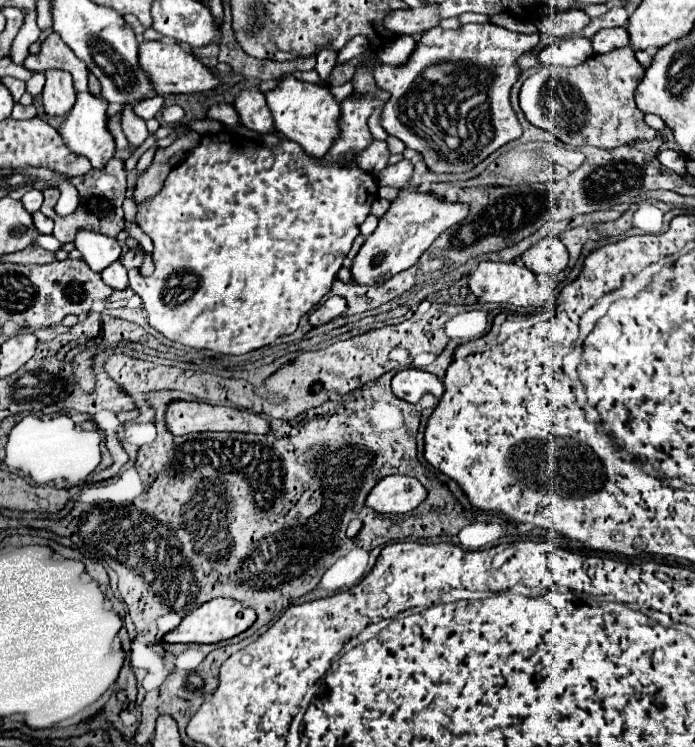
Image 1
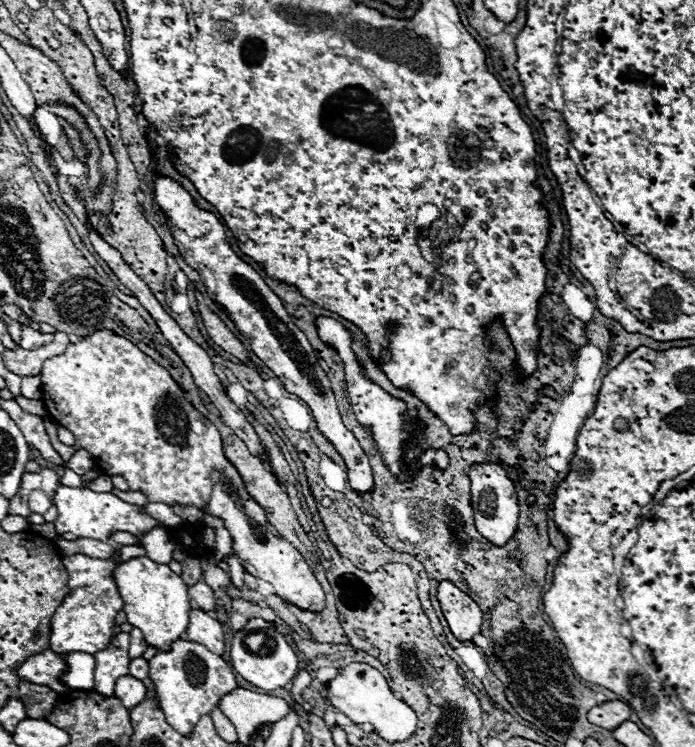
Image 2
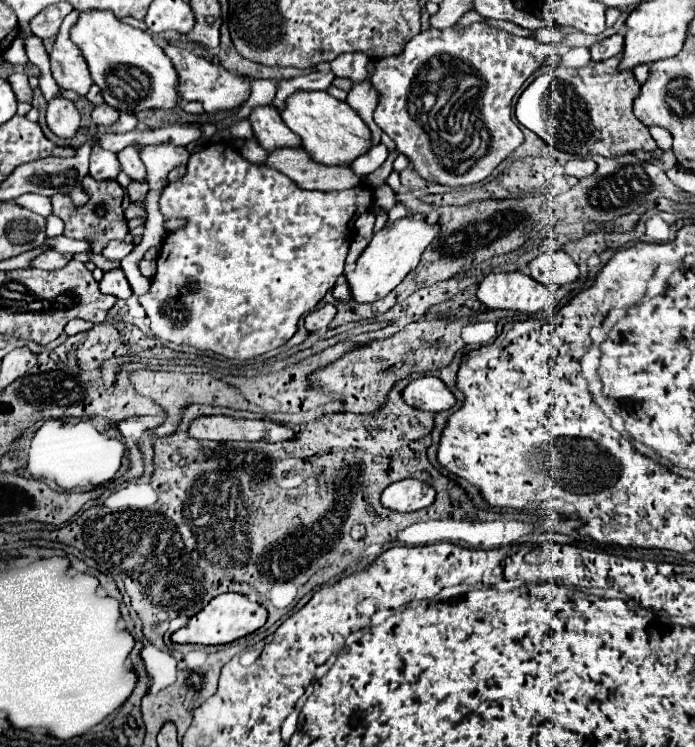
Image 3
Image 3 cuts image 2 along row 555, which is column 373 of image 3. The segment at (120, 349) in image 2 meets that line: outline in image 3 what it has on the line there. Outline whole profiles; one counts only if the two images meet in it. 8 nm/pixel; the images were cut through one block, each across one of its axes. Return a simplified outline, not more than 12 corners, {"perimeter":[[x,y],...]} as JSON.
{"perimeter":[[408,214],[378,230],[346,274],[352,298],[384,298],[440,224]]}

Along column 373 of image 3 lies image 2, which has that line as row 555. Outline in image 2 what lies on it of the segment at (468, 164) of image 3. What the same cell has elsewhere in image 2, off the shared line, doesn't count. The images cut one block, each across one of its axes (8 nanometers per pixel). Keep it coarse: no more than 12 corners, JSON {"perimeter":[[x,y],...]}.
{"perimeter":[[64,558],[70,592],[52,618],[50,650],[98,652],[124,602],[120,560]]}

